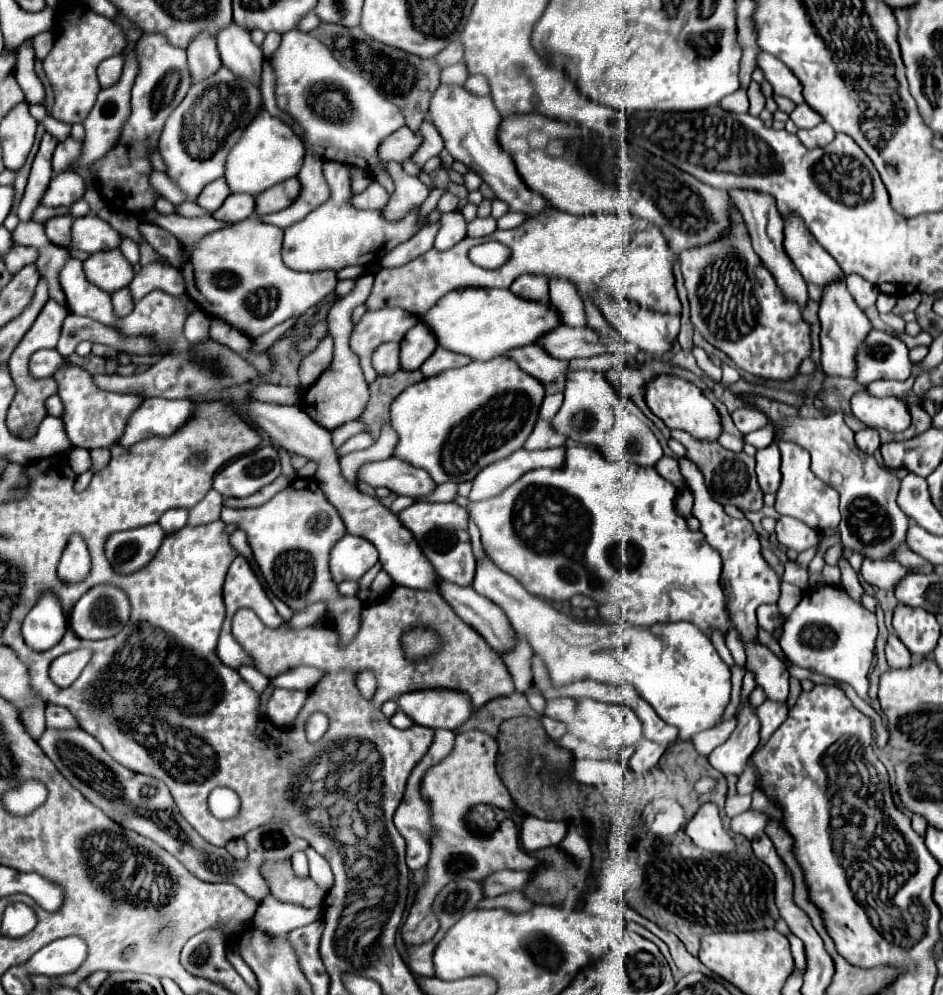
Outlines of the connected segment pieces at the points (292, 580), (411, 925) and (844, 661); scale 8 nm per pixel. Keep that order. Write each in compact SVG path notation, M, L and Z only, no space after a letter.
M296 479L284 491L276 493L268 503L254 509L222 509L224 523L232 523L242 529L254 547L254 559L270 587L270 591L282 599L294 611L304 609L310 603L324 601L328 613L338 621L340 641L348 643L358 631L360 599L344 597L332 579L328 559L332 547L344 537L346 527L336 507L332 507L326 495L320 491L316 479Z
M466 731L456 735L454 748L450 755L446 755L436 767L430 767L422 779L422 799L428 803L432 815L430 821L434 825L434 833L430 839L430 861L428 861L428 883L416 893L414 905L408 913L408 919L402 927L402 939L406 945L418 945L430 941L436 931L440 929L440 923L436 915L432 913L430 905L436 897L436 893L450 881L456 879L474 879L482 881L486 875L498 869L513 869L518 871L533 871L538 866L538 861L532 859L528 853L520 849L518 843L518 829L513 820L504 821L496 835L480 837L472 835L466 827L464 815L468 807L486 803L498 809L516 811L520 815L520 809L516 809L516 803L512 803L512 797L508 795L508 789L500 779L496 771L496 756L498 743L490 735L482 731Z
M822 585L808 589L796 609L790 613L784 625L784 635L780 637L780 647L792 663L852 685L856 693L866 699L880 715L882 724L888 731L888 720L882 713L878 700L871 700L868 696L868 671L874 659L876 633L876 615L872 611L854 601L842 587Z

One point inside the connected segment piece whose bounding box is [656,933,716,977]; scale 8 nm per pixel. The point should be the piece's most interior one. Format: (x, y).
(687, 963)

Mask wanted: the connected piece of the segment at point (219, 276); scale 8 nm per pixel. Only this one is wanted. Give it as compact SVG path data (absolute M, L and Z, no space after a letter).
M248 217L232 227L224 227L204 235L194 245L182 247L182 273L192 273L194 285L186 289L188 295L206 311L222 313L224 321L242 331L246 337L256 339L272 327L284 323L290 317L304 315L312 305L322 301L336 287L334 271L316 271L316 273L298 273L284 265L282 261L282 229L270 223L260 223L256 217Z

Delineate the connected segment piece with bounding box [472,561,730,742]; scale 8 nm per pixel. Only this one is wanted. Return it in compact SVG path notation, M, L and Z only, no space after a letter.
M492 561L478 563L478 571L474 577L472 587L476 593L488 597L498 607L504 609L508 615L514 631L520 631L520 635L526 635L528 643L532 645L534 653L542 655L550 679L554 687L568 685L572 681L580 679L594 679L602 683L630 683L638 695L654 707L654 711L666 721L676 725L678 737L681 741L691 741L692 737L712 727L720 715L724 713L728 701L730 701L730 673L726 663L720 659L716 647L712 645L710 637L704 635L698 627L692 627L692 623L656 623L656 627L632 627L630 623L588 623L588 621L574 621L568 615L556 611L546 599L540 599L532 593L528 593L520 583L516 583L508 573L500 571Z

